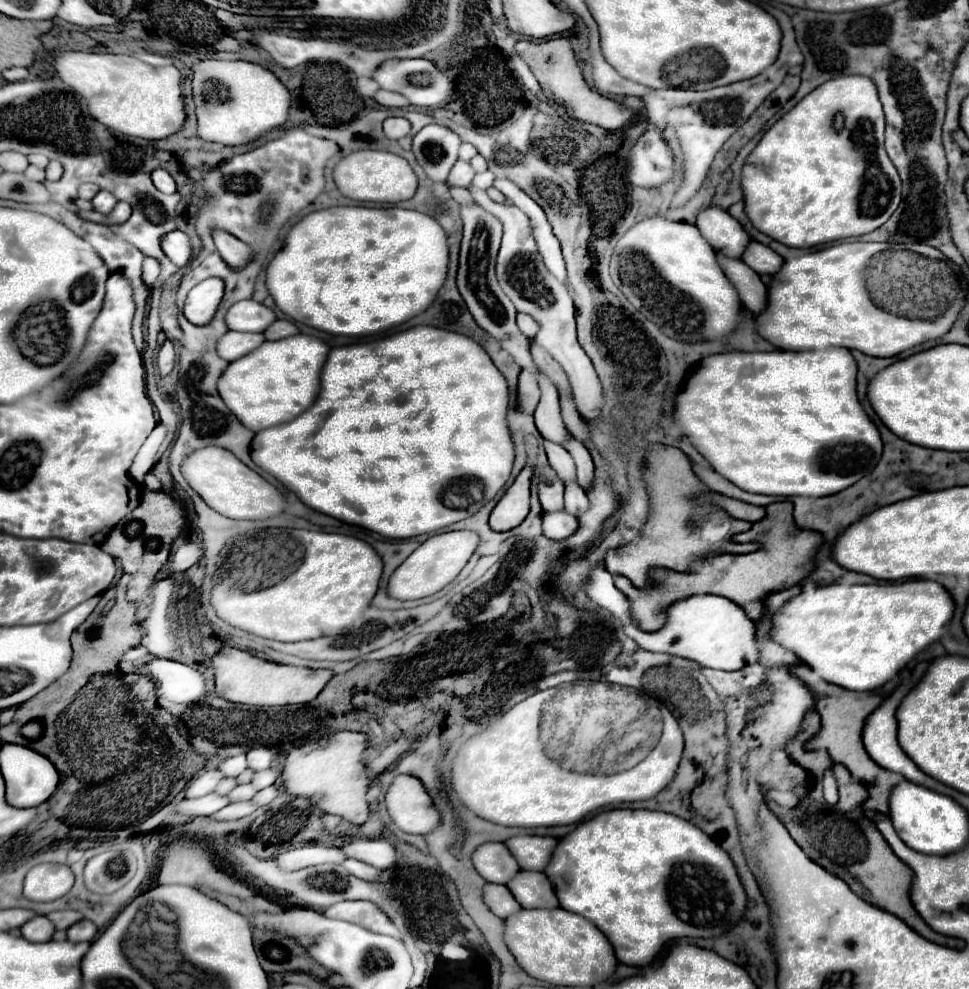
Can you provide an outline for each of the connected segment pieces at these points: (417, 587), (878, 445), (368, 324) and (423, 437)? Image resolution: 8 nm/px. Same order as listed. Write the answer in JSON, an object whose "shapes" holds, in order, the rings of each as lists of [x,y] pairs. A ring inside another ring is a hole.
{"shapes":[[[[472,530],[444,532],[444,534],[436,534],[436,536],[428,538],[390,576],[388,594],[392,598],[398,598],[398,600],[418,600],[418,598],[426,598],[426,596],[436,594],[438,590],[448,586],[460,574],[460,570],[468,564],[468,560],[476,552],[478,544],[480,544],[480,536]]],[[[828,348],[828,350],[806,350],[806,352],[724,352],[704,358],[696,372],[686,380],[686,386],[676,396],[674,418],[690,442],[696,446],[700,454],[712,464],[712,468],[734,482],[738,488],[754,494],[770,494],[770,496],[832,496],[848,486],[856,484],[860,478],[870,474],[882,458],[882,438],[876,424],[868,418],[856,394],[856,360],[846,348]]],[[[338,206],[308,214],[288,234],[286,246],[266,272],[276,306],[292,320],[340,336],[366,336],[422,314],[436,298],[448,274],[448,236],[442,226],[416,210]]],[[[416,326],[416,328],[410,328],[410,330],[400,332],[396,336],[390,336],[390,338],[332,348],[328,354],[328,360],[322,368],[320,380],[322,380],[320,394],[318,394],[316,402],[312,404],[312,408],[308,408],[308,412],[302,412],[302,416],[298,416],[292,422],[258,432],[254,436],[254,444],[252,444],[252,460],[260,468],[270,472],[274,478],[278,478],[286,488],[290,488],[306,506],[310,506],[322,514],[328,514],[332,518],[338,518],[346,524],[354,524],[354,526],[378,532],[386,538],[400,540],[400,538],[412,538],[418,534],[428,534],[428,532],[446,528],[454,522],[460,522],[460,520],[476,514],[488,500],[492,500],[496,496],[496,492],[510,478],[512,464],[514,464],[514,442],[512,442],[508,420],[506,420],[508,400],[510,400],[508,398],[508,382],[502,376],[502,372],[494,366],[492,358],[486,354],[486,350],[478,342],[474,342],[472,338],[458,334],[458,332],[434,328],[434,326]],[[464,476],[470,476],[470,478],[474,478],[474,482],[482,484],[482,492],[474,492],[474,500],[468,502],[468,508],[444,506],[442,490],[454,478],[464,478]]]]}

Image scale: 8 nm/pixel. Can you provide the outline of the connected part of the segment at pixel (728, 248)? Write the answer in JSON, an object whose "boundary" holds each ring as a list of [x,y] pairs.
{"boundary":[[[712,206],[702,210],[698,214],[696,226],[702,232],[702,236],[708,240],[708,244],[718,254],[724,254],[728,258],[742,258],[750,242],[750,236],[740,226],[740,222],[722,208]]]}

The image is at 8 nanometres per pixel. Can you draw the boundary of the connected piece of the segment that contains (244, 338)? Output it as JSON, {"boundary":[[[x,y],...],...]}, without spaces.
{"boundary":[[[226,332],[226,336],[222,336],[222,338],[218,340],[218,354],[220,354],[224,360],[234,362],[234,360],[250,354],[252,350],[256,350],[262,342],[264,342],[264,334]]]}

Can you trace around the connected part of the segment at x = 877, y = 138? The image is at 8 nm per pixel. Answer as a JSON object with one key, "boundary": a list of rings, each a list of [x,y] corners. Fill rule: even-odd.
{"boundary":[[[842,74],[804,96],[762,136],[746,158],[742,190],[744,210],[748,210],[752,224],[786,246],[814,246],[880,228],[900,204],[900,176],[884,152],[884,112],[876,84],[868,76]]]}

